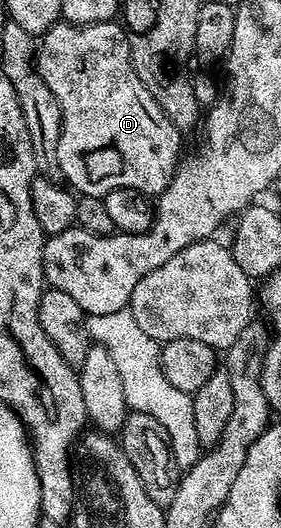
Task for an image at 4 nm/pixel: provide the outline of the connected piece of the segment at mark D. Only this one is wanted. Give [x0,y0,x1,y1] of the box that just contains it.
[36,20,183,198]

